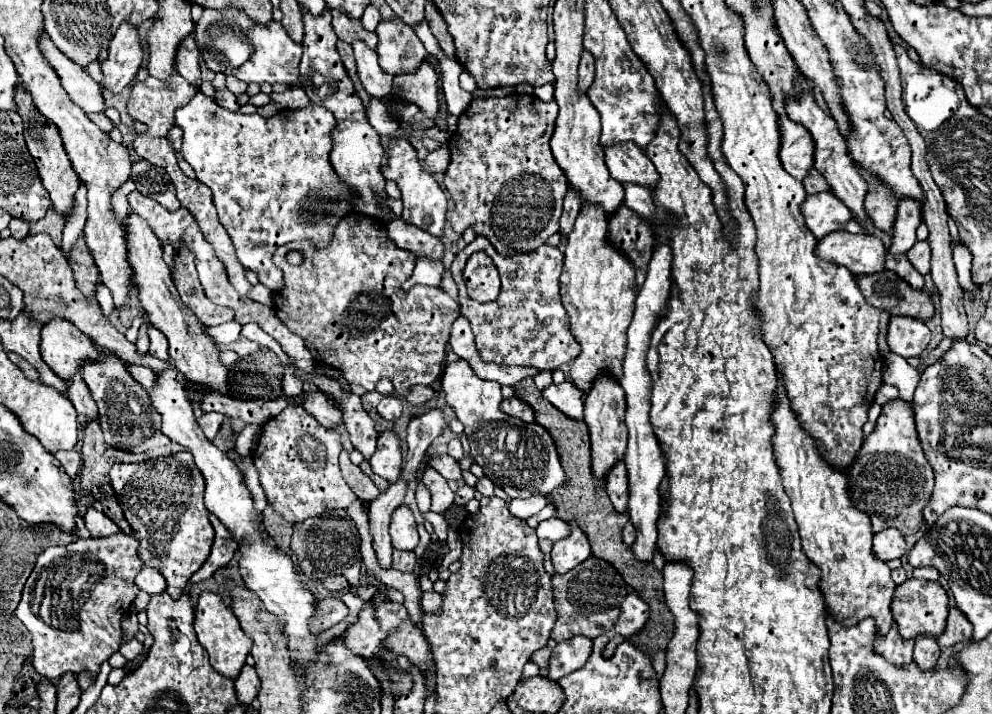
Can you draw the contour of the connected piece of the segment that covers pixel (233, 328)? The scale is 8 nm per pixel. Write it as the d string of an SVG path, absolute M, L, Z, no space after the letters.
M229 321L223 323L219 327L211 327L207 329L207 333L219 343L219 345L227 345L227 343L235 343L241 335L241 325L237 321Z

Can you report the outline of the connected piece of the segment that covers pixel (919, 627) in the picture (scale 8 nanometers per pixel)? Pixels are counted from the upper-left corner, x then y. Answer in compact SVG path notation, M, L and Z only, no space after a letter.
M907 579L903 585L897 587L895 595L893 595L893 603L891 603L891 611L893 611L893 619L899 627L899 635L903 639L911 639L917 635L931 635L931 637L939 637L945 629L945 621L947 621L947 593L941 587L939 581L925 581L925 579Z

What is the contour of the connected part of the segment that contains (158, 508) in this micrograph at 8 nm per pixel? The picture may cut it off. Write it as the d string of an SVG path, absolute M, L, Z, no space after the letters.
M175 453L167 457L149 459L135 465L113 465L111 467L111 485L123 507L125 519L131 523L135 537L139 539L139 557L145 565L151 565L163 573L167 579L167 593L173 599L179 599L191 575L205 563L213 545L213 527L209 521L209 511L203 503L203 475L193 463L191 453Z

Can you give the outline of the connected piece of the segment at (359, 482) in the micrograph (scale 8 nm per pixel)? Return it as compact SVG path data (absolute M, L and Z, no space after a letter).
M341 451L341 473L343 477L347 479L349 487L353 489L353 493L365 501L365 503L371 503L377 495L379 495L379 489L373 485L373 481L369 479L369 475L365 475L357 465L351 463L349 459L349 451Z

